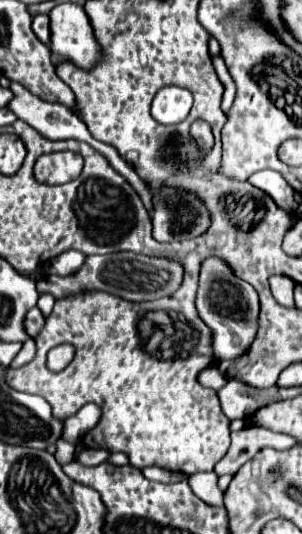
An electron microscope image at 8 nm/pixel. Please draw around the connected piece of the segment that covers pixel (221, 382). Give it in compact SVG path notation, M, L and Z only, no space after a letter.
M211 365L200 373L198 380L204 387L217 391L226 384L227 378L220 373L218 368L213 368L213 365Z

